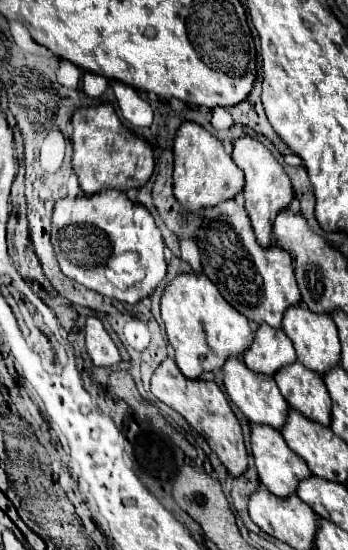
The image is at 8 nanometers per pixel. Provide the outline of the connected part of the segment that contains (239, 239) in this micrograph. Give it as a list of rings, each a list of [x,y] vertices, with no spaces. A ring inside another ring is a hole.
[[[238,196],[234,200],[226,200],[210,210],[206,210],[204,214],[206,214],[206,218],[202,220],[202,228],[198,230],[198,248],[200,248],[200,256],[202,256],[204,274],[216,284],[216,288],[220,290],[224,300],[232,308],[236,308],[240,314],[244,314],[250,322],[254,322],[256,326],[268,324],[272,328],[280,328],[284,312],[288,308],[300,304],[300,290],[298,290],[298,284],[294,278],[292,258],[288,256],[288,252],[280,250],[276,244],[270,248],[260,248],[256,244],[256,236],[250,226],[248,214],[244,210],[242,196]]]

